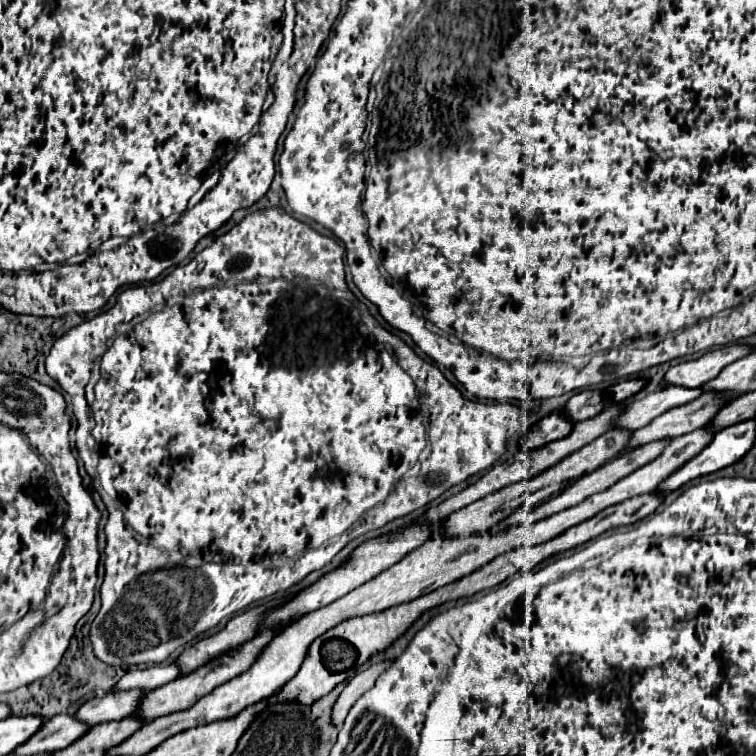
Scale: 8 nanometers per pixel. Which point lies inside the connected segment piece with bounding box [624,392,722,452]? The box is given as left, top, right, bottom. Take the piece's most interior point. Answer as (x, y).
(696, 414)

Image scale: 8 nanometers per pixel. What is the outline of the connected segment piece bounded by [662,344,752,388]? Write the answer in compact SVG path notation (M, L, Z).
M734 344L734 346L724 346L720 350L712 350L706 352L704 356L700 356L698 360L690 360L690 362L682 362L678 366L672 366L664 380L662 386L684 386L684 388L700 388L704 386L708 380L716 378L718 372L748 356L752 352L752 348L742 346L742 344Z

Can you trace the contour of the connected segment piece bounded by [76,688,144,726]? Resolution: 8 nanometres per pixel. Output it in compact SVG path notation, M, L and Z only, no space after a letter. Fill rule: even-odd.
M138 688L128 690L128 692L110 690L102 698L88 700L78 710L76 718L90 726L102 724L108 720L122 720L122 718L130 716L132 712L136 712L136 700L140 700L140 696L144 696L144 690L138 690Z

